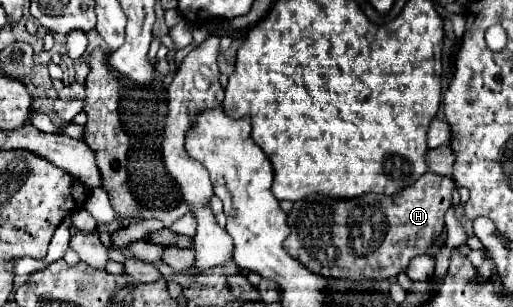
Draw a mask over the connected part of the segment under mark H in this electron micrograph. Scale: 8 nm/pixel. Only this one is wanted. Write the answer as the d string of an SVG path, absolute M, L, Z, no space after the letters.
M425 173L397 195L367 193L353 199L309 195L293 203L293 209L287 215L291 233L283 247L293 259L323 277L395 277L399 271L405 271L415 255L423 255L441 235L445 213L451 207L453 189L455 185L451 177Z

